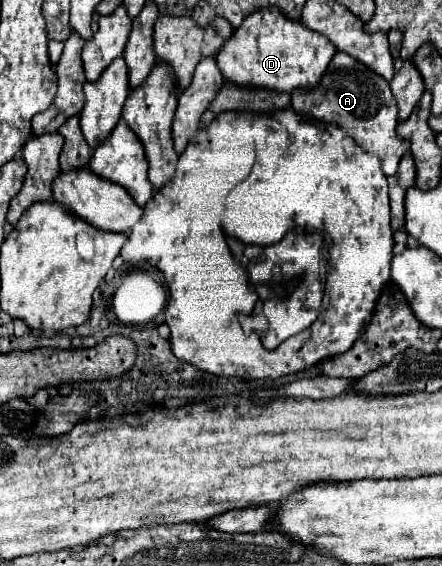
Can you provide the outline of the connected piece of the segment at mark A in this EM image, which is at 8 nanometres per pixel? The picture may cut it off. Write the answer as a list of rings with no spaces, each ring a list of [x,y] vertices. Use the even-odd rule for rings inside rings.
[[[335,53],[321,83],[311,91],[293,91],[291,107],[297,113],[307,113],[319,121],[333,123],[355,139],[355,143],[381,159],[383,173],[395,175],[401,157],[409,151],[409,141],[397,137],[397,103],[389,89],[389,83],[375,75],[371,69],[349,57],[347,53]]]

